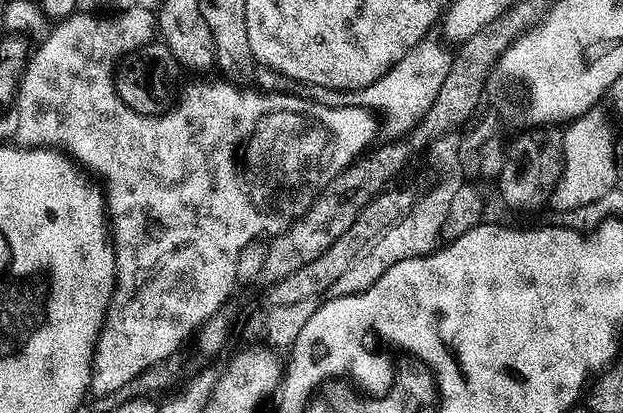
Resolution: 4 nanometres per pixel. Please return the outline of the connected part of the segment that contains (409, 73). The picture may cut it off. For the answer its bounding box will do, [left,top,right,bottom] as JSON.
[296,37,451,137]

